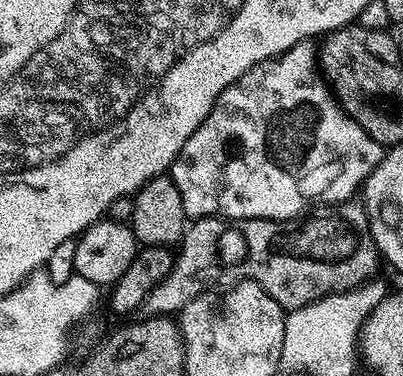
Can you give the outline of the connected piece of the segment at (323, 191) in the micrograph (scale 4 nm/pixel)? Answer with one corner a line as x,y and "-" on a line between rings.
303,39
298,45
286,49
282,54
275,55
250,69
241,79
223,91
218,101
212,107
212,112
204,118
202,125
194,129
194,133
182,145
178,157
170,168
170,178
174,185
178,185
178,193
182,193
182,209
189,220
206,219
209,217
223,217
225,220
239,221
242,219
274,219
277,221
296,221
309,210
311,203
316,205
335,205
347,203
353,198
352,195
361,190
362,184
368,178
378,164
384,159
385,148
380,146
362,125
358,125
347,113
340,108
339,103
333,98
332,92
328,90
328,84
324,82
318,66
318,47
313,40

